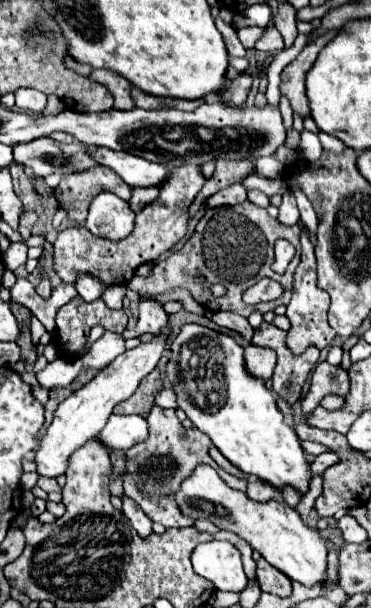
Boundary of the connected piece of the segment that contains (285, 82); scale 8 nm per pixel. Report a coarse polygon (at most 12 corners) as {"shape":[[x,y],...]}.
{"shape":[[336,31],[306,45],[284,67],[280,95],[302,119],[310,115],[304,75]]}

